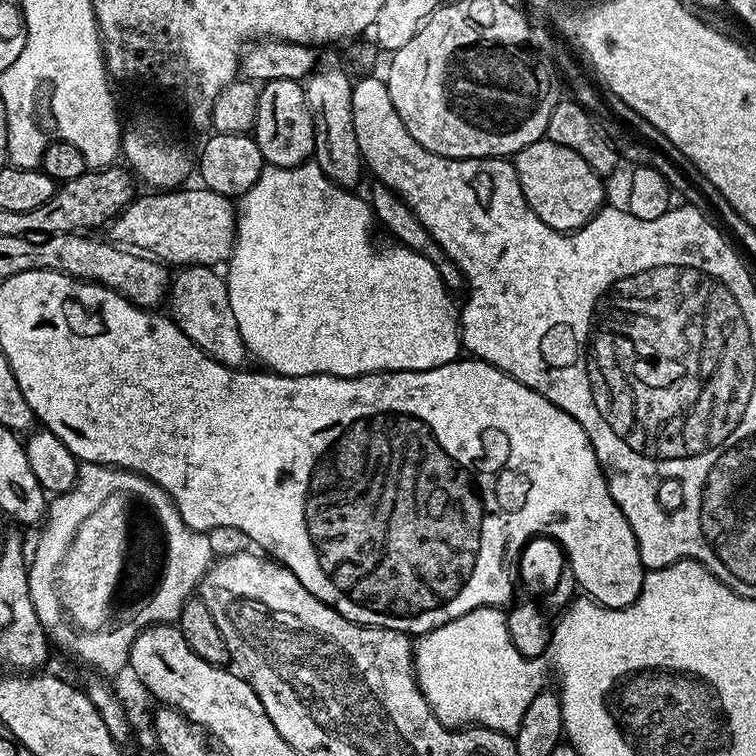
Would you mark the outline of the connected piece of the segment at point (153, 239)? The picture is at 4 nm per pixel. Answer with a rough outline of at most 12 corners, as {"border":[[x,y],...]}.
{"border":[[203,186],[137,195],[111,239],[168,266],[223,265],[233,201]]}

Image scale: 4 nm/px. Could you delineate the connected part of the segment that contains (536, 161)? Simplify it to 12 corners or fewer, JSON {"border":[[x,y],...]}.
{"border":[[545,138],[515,153],[534,214],[576,231],[605,203],[605,181]]}

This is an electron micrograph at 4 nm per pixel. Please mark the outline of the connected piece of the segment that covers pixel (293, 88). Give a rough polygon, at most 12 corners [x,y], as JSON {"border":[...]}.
{"border":[[301,81],[260,88],[254,135],[273,168],[313,159]]}

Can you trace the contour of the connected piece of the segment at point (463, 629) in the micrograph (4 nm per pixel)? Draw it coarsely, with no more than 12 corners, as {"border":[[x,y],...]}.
{"border":[[485,606],[423,633],[416,680],[447,728],[515,734],[543,659]]}

